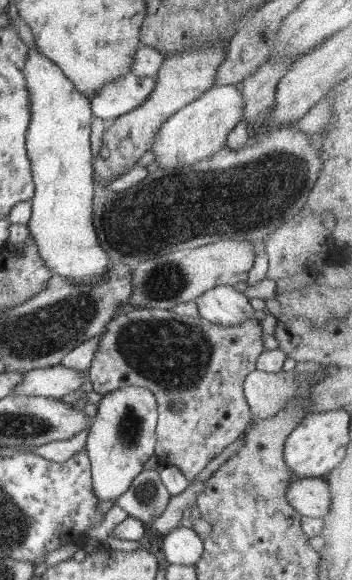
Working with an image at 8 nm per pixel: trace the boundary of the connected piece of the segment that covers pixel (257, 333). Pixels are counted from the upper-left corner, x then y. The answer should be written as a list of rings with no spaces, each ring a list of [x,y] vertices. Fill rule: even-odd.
[[[155,308],[134,309],[134,311],[130,311],[127,314],[116,315],[106,325],[105,331],[101,334],[100,342],[98,342],[98,346],[96,347],[96,352],[94,352],[94,358],[91,360],[92,364],[90,364],[87,380],[92,383],[94,391],[102,396],[106,396],[106,394],[110,394],[110,392],[114,392],[114,390],[122,386],[148,388],[148,392],[154,394],[154,398],[158,404],[158,422],[157,428],[155,429],[156,447],[154,448],[154,452],[158,456],[160,464],[177,466],[188,482],[191,482],[194,481],[194,478],[202,472],[202,469],[206,468],[206,466],[208,466],[218,454],[222,453],[228,445],[242,438],[246,428],[250,425],[251,413],[243,394],[243,385],[248,374],[256,370],[257,358],[266,350],[262,344],[262,334],[260,322],[256,318],[239,323],[238,325],[224,326],[214,324],[212,321],[202,316],[180,316],[180,314],[174,313],[172,310],[160,310]],[[176,400],[178,400],[178,402],[184,402],[184,409],[182,409],[182,411],[176,411],[176,409],[172,407],[172,402],[176,402]]]

